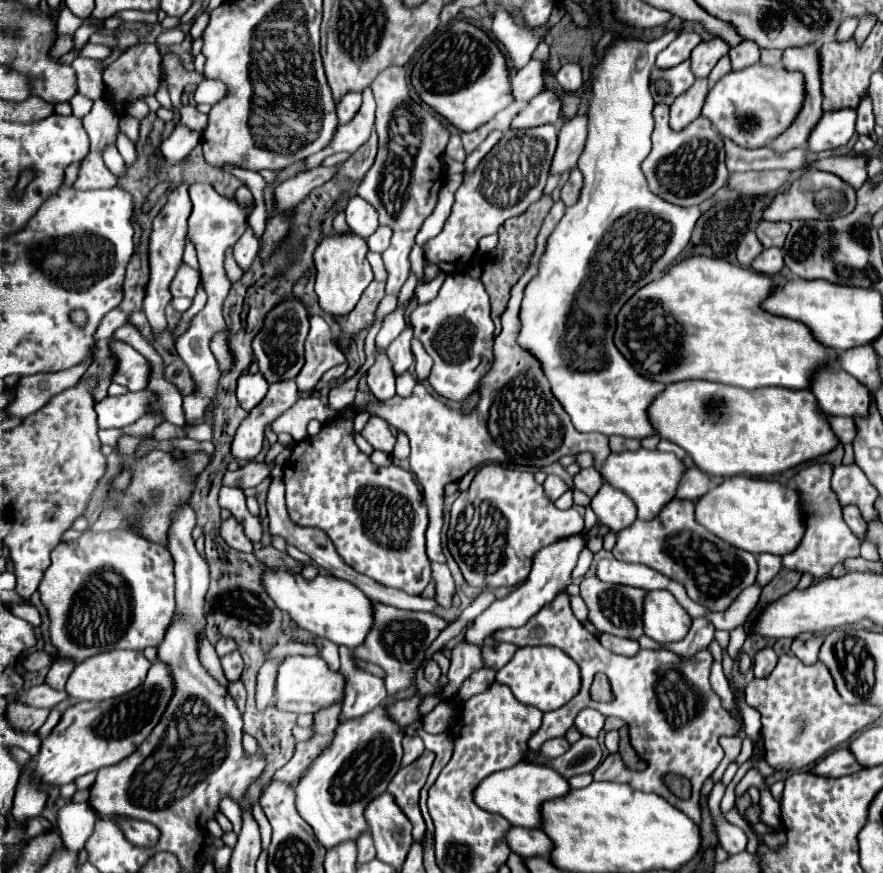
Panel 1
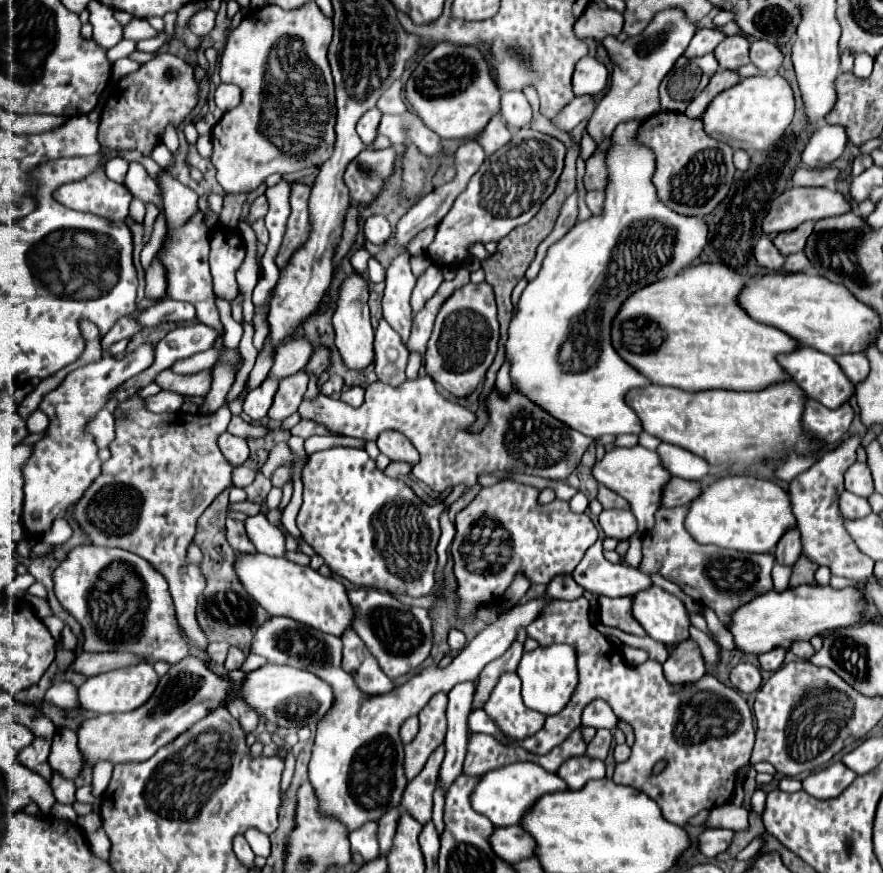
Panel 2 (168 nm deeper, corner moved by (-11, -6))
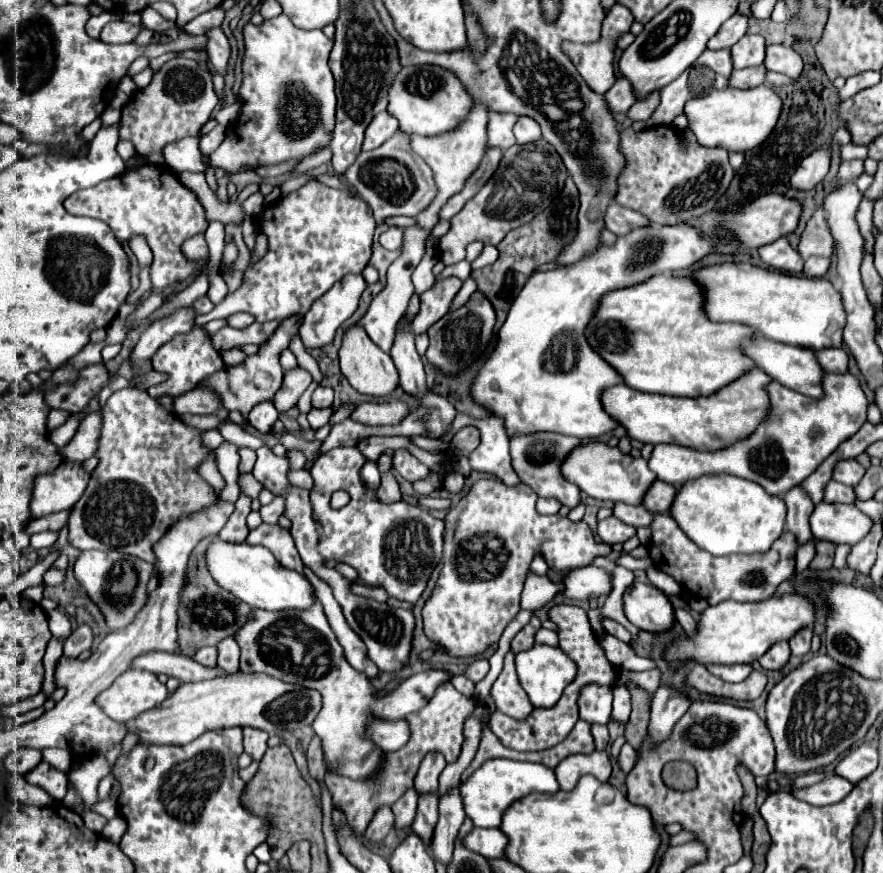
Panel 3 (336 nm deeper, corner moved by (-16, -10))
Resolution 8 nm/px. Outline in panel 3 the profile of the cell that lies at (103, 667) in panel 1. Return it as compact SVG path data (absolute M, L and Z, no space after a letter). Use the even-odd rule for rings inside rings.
M128 670L98 696L98 704L106 716L124 724L142 712L160 706L166 696L168 690L156 678L156 674L144 670Z

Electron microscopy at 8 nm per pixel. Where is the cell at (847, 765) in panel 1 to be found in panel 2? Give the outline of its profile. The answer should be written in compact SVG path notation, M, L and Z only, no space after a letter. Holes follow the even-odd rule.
M833 762L827 768L809 774L803 780L803 790L815 798L825 800L825 798L839 796L855 778L857 778L857 774L853 770L849 770L845 764Z

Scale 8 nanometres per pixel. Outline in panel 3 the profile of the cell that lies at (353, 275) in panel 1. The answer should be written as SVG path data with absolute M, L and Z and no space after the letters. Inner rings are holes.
M350 326L350 330L344 334L342 348L340 348L340 368L342 368L342 374L348 378L350 386L368 396L384 398L392 394L398 386L398 370L392 358L380 348L376 348L376 344L372 344L368 336L364 336L362 328L356 328L356 326Z

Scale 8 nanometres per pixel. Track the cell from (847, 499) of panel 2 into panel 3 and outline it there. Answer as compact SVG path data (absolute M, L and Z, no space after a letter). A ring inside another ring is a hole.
M830 480L826 484L826 488L824 488L824 500L826 502L846 502L846 504L852 504L852 502L856 502L856 496L854 496L850 486L840 484L836 480Z

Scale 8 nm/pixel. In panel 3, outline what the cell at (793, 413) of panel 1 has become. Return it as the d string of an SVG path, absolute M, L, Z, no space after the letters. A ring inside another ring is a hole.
M750 368L738 380L726 384L706 398L674 398L662 394L646 394L626 384L610 386L602 392L600 402L606 414L626 428L626 434L644 444L684 444L688 448L716 450L734 440L752 434L758 420L768 414L768 394L764 386L772 382L760 368Z

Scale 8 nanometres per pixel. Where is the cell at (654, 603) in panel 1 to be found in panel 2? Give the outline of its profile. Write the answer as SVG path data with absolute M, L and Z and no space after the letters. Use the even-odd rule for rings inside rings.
M651 586L647 592L635 594L633 616L643 624L645 632L661 644L673 646L689 638L691 620L687 608L663 588Z

